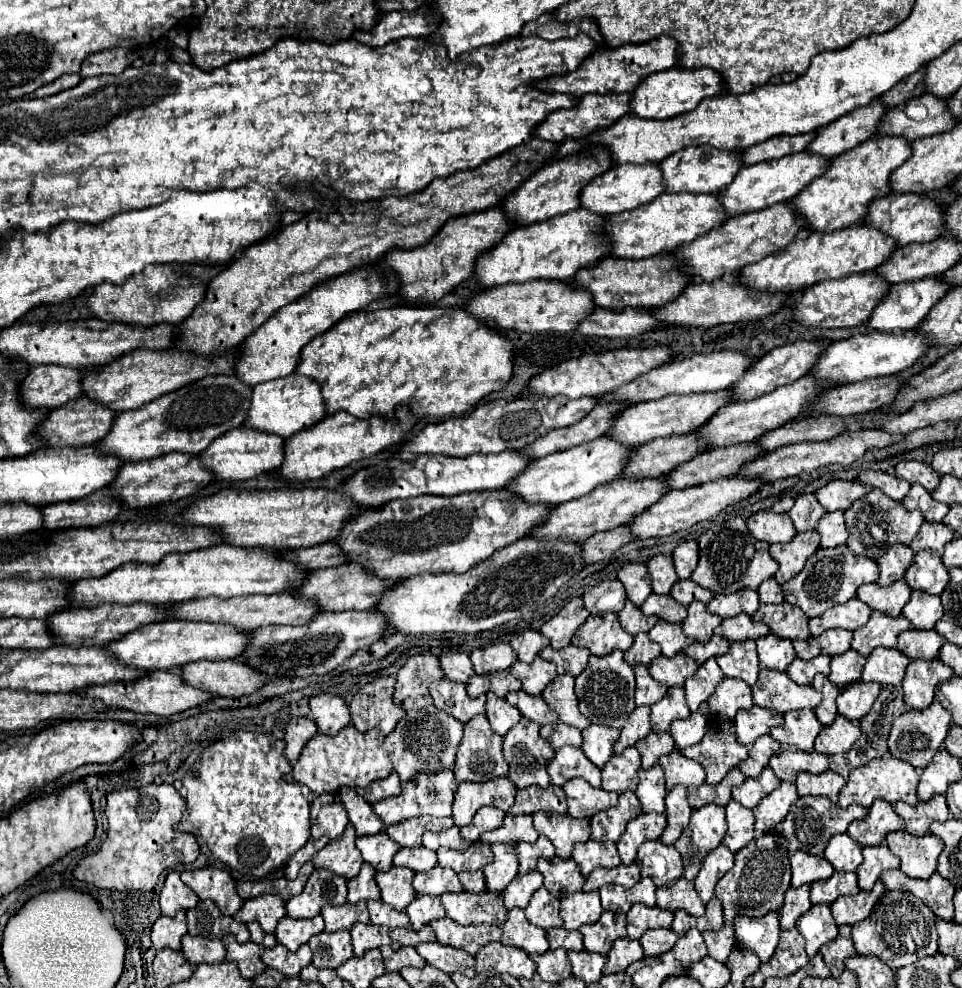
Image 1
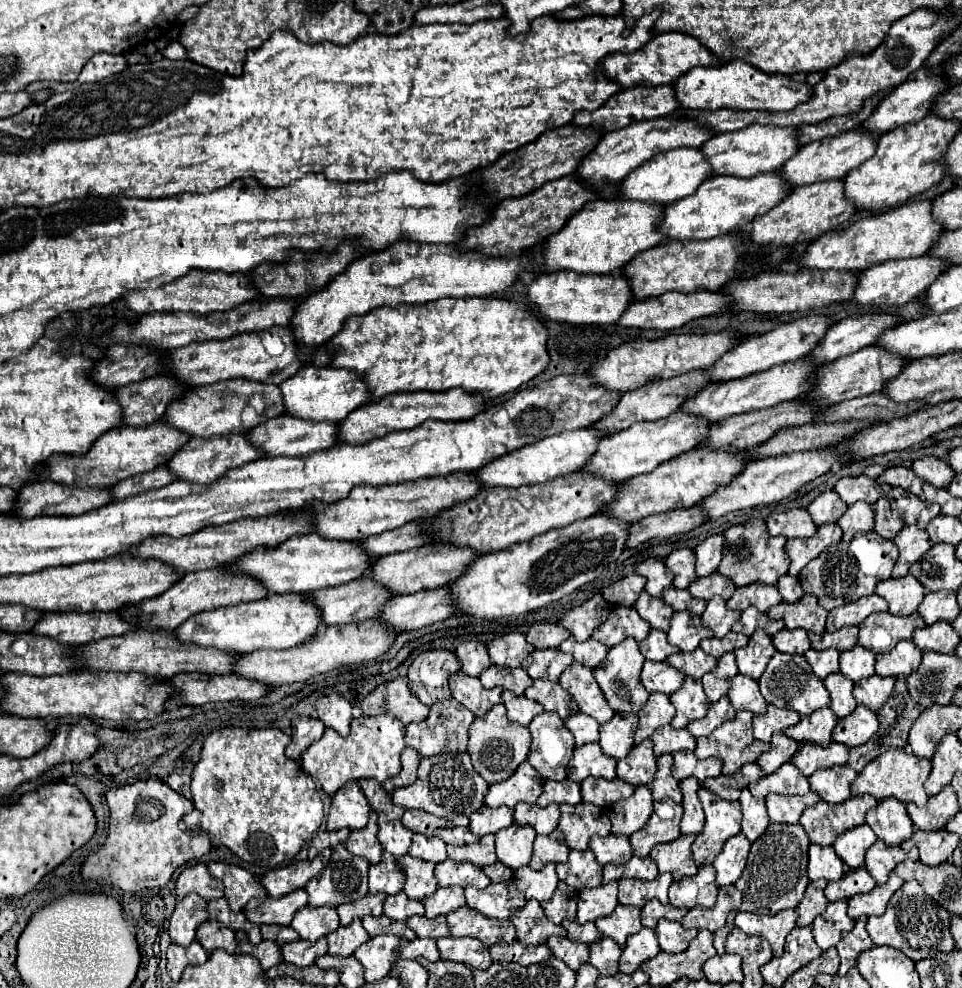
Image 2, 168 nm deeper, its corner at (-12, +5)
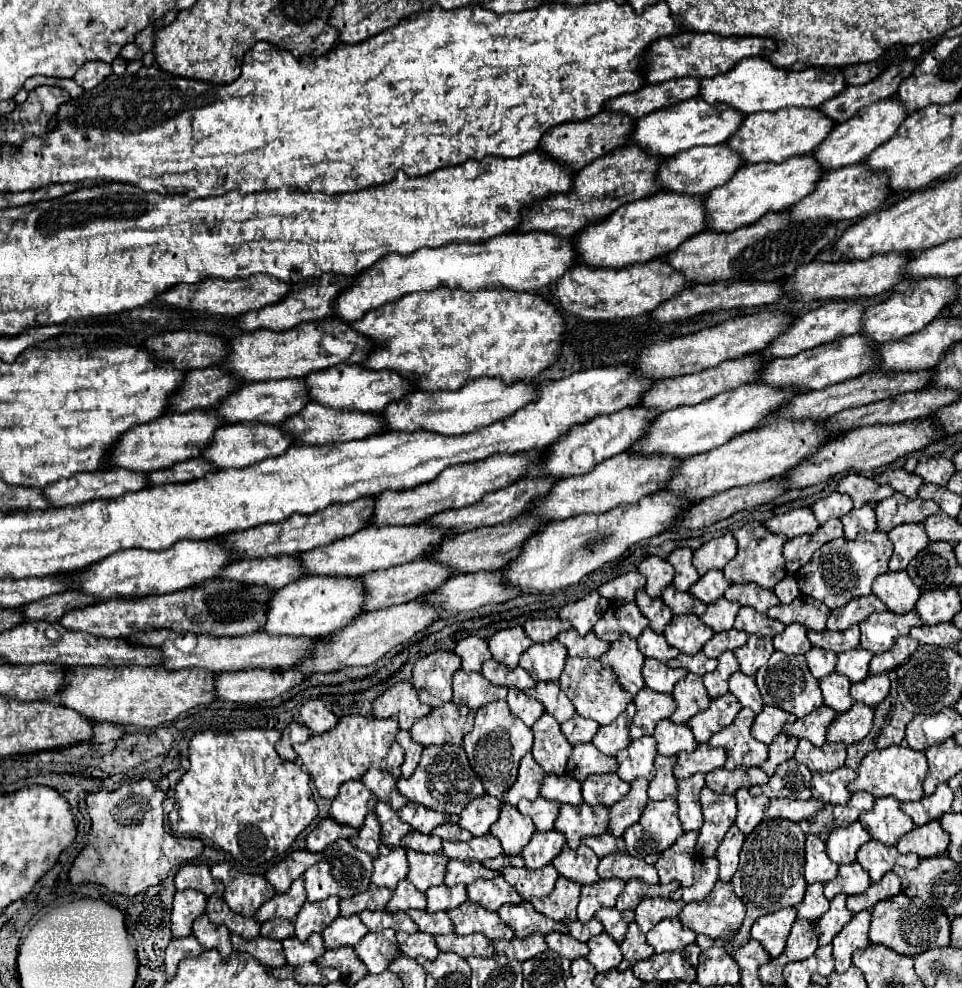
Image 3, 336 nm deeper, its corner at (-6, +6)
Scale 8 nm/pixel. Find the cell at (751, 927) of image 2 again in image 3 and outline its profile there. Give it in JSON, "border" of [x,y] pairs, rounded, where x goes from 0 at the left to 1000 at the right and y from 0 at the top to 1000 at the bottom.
{"border":[[[814,919],[810,923],[787,929],[781,939],[781,949],[789,951],[801,970],[812,968],[816,962],[820,941],[826,933],[826,927],[828,927],[826,919]]]}

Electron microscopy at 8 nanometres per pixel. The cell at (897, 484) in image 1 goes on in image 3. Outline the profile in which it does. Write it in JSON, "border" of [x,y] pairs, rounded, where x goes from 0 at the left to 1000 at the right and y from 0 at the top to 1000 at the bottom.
{"border":[[[922,476],[916,482],[910,484],[914,490],[924,490],[932,498],[941,500],[943,504],[953,504],[953,496],[959,490],[959,486],[953,480],[947,480],[943,476]]]}

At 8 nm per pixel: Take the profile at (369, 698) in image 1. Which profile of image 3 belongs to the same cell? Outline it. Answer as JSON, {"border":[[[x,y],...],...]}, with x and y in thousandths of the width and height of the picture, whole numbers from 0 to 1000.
{"border":[[[415,690],[388,711],[392,727],[413,727],[415,735],[425,739],[431,729],[444,725],[450,717],[436,711],[433,698],[427,690]]]}

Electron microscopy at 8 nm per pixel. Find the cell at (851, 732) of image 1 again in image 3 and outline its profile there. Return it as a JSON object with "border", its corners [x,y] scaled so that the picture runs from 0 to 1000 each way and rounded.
{"border":[[[891,711],[891,713],[887,713],[885,719],[872,723],[866,729],[866,733],[860,739],[860,749],[889,753],[903,743],[905,735],[907,735],[907,717]]]}

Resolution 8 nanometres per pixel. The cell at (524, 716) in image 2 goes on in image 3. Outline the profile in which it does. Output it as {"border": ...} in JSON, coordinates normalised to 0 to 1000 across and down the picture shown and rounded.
{"border":[[[529,696],[527,713],[529,713],[531,721],[546,731],[546,735],[554,735],[562,727],[562,723],[567,721],[562,711],[548,706],[546,700],[540,700],[537,696]]]}

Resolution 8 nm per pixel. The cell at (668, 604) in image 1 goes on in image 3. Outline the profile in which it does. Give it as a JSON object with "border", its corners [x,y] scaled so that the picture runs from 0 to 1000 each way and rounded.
{"border":[[[693,593],[687,601],[687,607],[698,615],[700,621],[725,621],[729,623],[733,619],[733,611],[725,605],[720,605],[716,599],[706,599],[700,593]]]}

